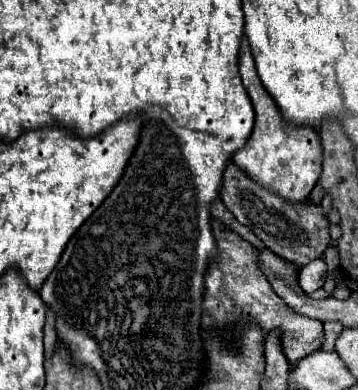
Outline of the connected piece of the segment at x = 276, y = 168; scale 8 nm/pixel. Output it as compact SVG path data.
M246 38L242 40L242 48L240 48L240 76L242 76L242 84L246 92L250 94L250 100L256 112L256 124L254 124L250 140L236 156L232 156L232 162L246 176L250 176L250 180L254 180L260 186L266 186L266 190L270 192L274 190L286 202L300 204L308 200L322 172L322 146L320 146L320 138L316 130L308 126L288 126L288 122L284 122L276 102L264 90L258 78L258 72L254 68L254 58Z

